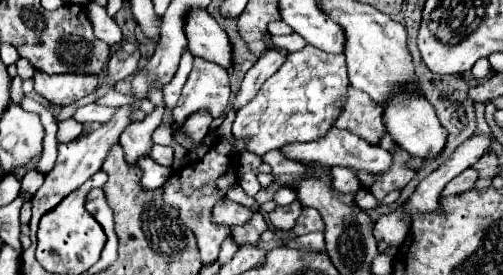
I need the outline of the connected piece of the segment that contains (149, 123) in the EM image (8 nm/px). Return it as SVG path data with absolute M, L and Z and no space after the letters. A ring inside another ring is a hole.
M156 108L142 122L132 122L120 136L120 146L124 148L124 158L126 162L130 162L130 166L138 166L138 160L150 154L154 146L152 132L160 126L162 114L164 110Z

